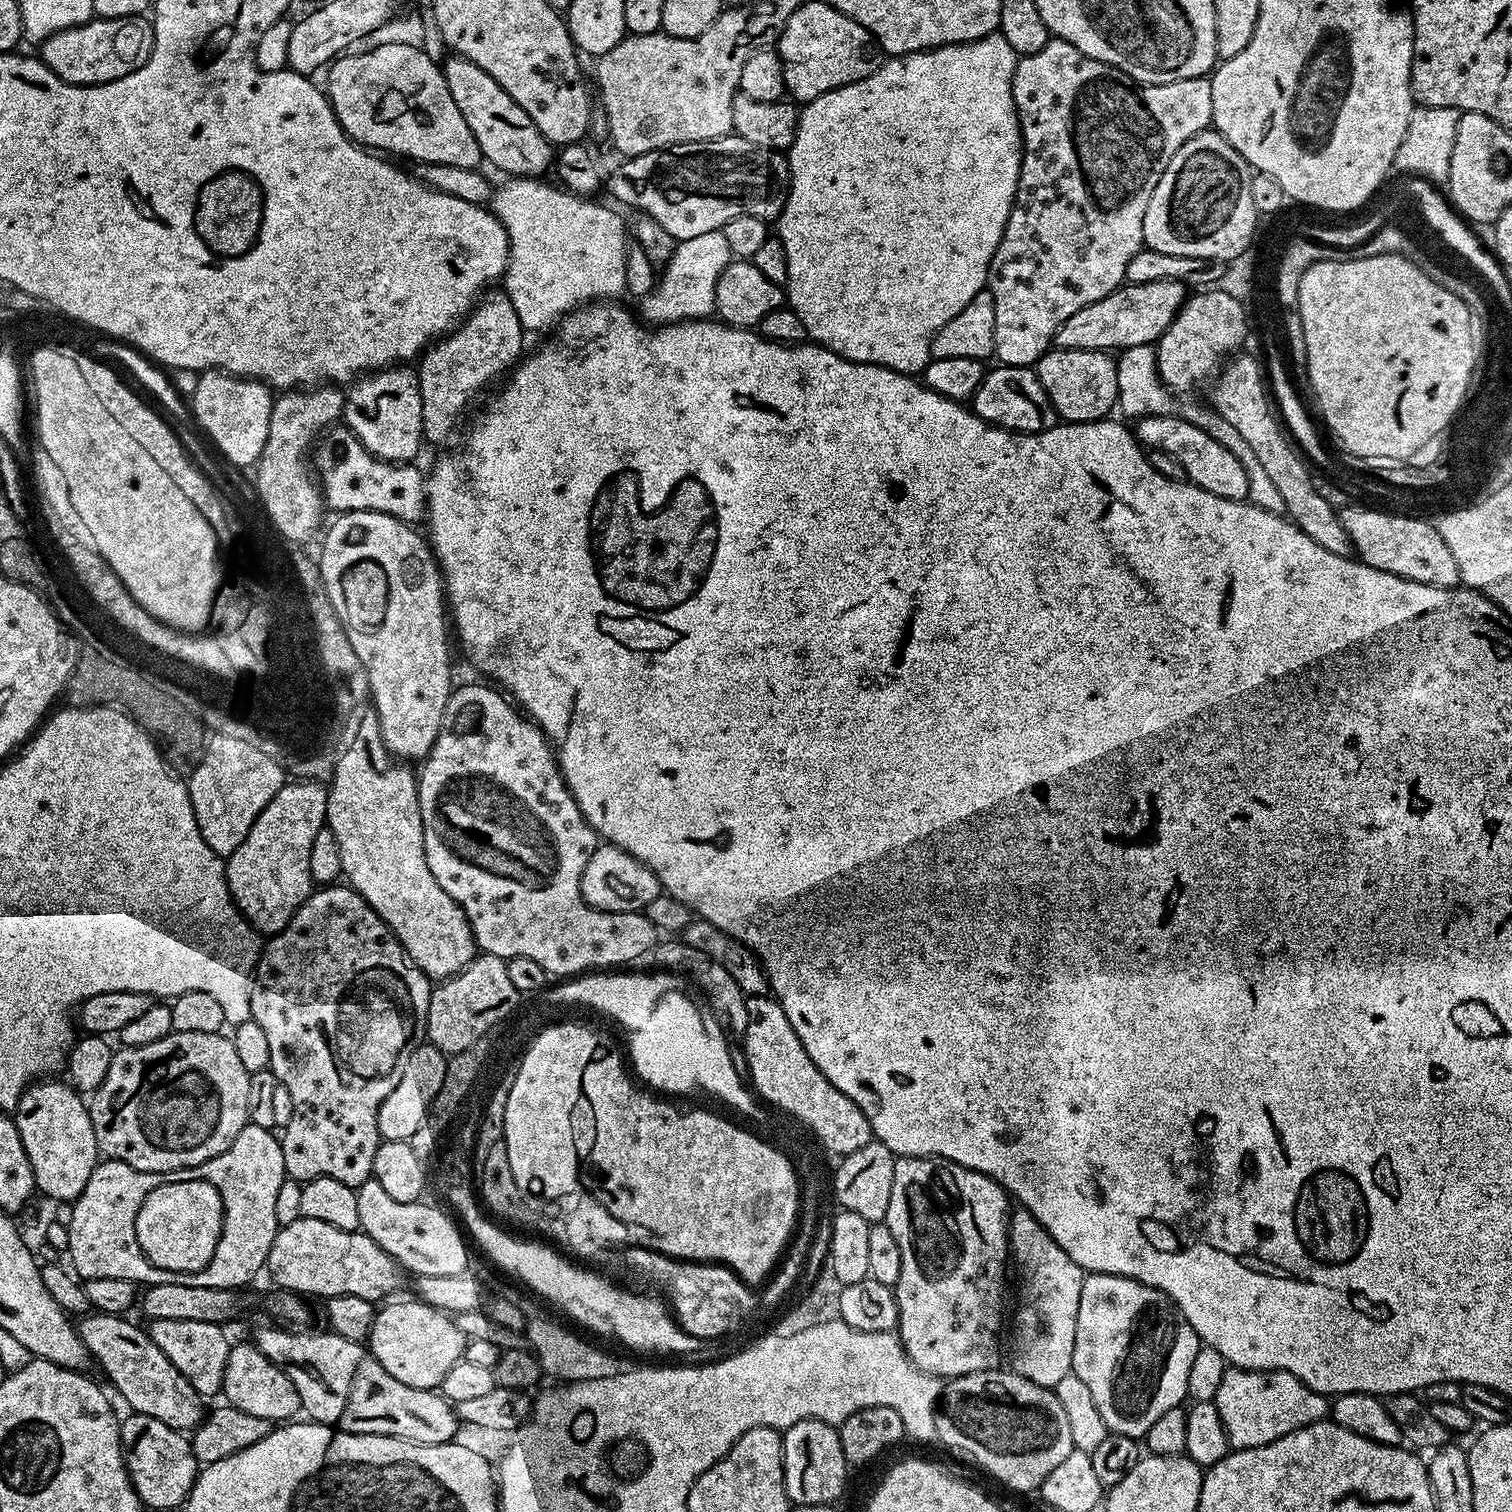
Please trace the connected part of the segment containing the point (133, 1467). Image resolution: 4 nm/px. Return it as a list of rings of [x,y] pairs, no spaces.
[[[132,1412],[121,1421],[120,1444],[128,1476],[147,1509],[170,1510],[187,1501],[200,1465],[194,1458],[191,1441],[179,1429],[168,1427],[150,1415]]]

